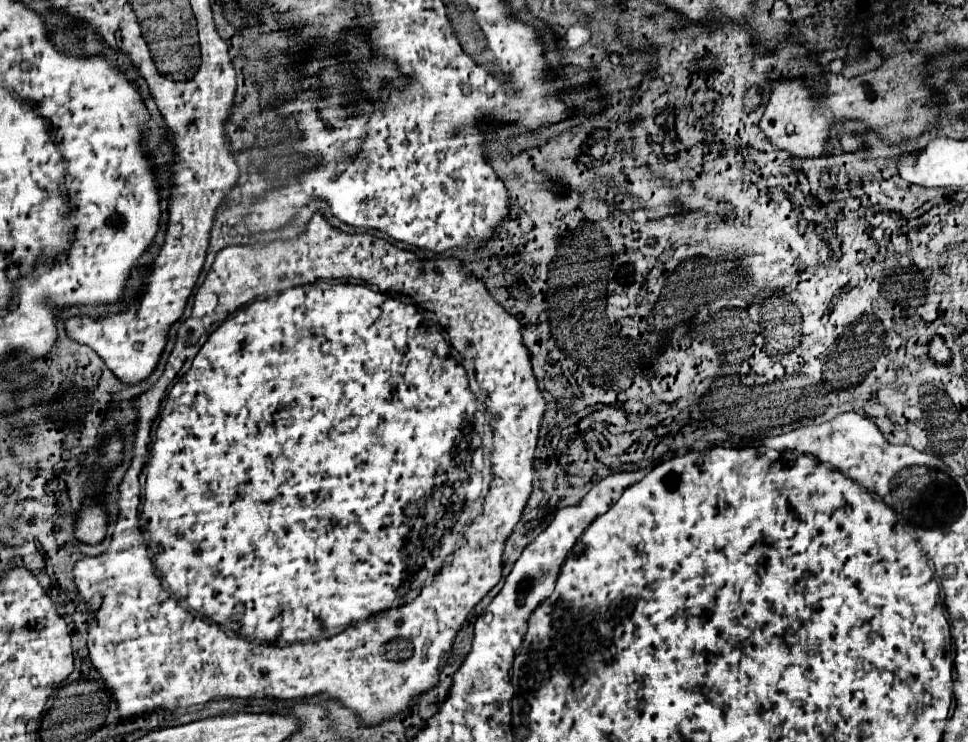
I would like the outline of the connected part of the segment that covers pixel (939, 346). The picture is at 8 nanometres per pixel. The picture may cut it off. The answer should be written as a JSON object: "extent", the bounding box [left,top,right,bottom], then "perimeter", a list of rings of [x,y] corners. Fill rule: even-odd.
{"extent":[929,337,951,361],"perimeter":[[[935,337],[929,343],[929,353],[937,359],[937,361],[949,361],[951,359],[951,351],[945,347],[945,341],[941,337]]]}

